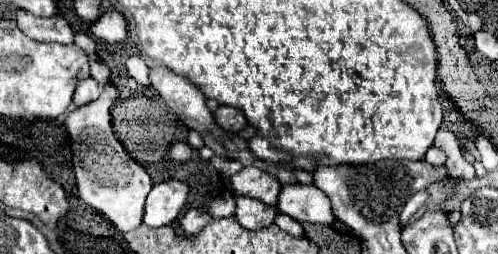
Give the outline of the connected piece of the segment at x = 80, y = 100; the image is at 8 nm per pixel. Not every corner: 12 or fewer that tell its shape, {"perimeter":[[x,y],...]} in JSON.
{"perimeter":[[85,77],[75,87],[73,103],[77,107],[101,95],[103,85]]}

